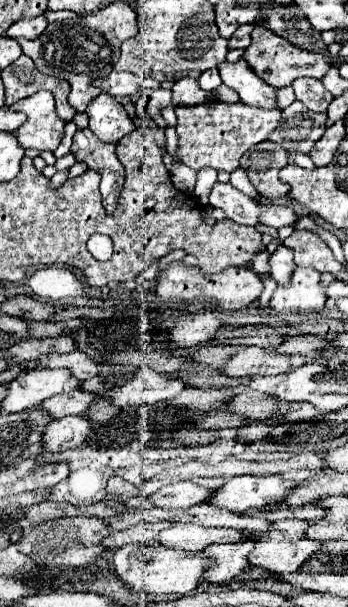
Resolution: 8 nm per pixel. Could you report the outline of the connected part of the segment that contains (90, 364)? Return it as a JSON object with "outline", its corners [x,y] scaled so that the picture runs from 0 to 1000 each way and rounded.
{"outline":[[[213,577],[195,583],[144,583],[132,593],[138,606],[201,606],[213,623],[224,626],[259,626],[287,616],[287,600],[276,600],[253,583],[236,577]]]}

